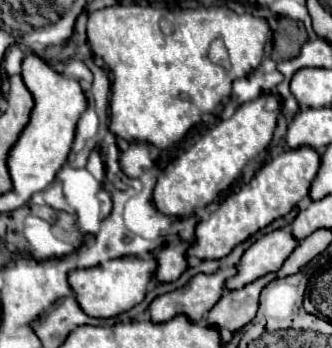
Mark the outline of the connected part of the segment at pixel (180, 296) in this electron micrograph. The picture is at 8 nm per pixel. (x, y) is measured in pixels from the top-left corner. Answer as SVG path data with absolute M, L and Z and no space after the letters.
M223 266L215 274L197 274L183 288L157 296L149 304L151 322L167 322L177 314L187 316L193 324L203 322L207 312L221 298L225 280L234 276L235 272L235 268Z

